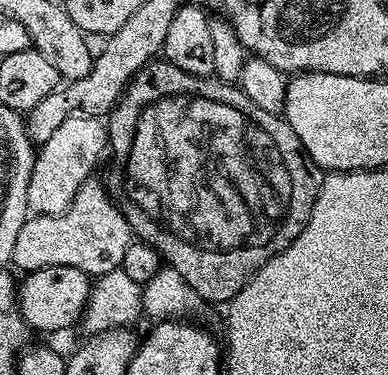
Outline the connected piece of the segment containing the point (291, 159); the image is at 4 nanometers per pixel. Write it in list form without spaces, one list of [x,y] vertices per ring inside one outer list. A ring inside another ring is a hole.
[[[152,61],[146,64],[146,66],[128,82],[128,87],[125,88],[124,94],[118,99],[116,106],[113,107],[111,114],[108,116],[107,130],[109,133],[109,147],[111,148],[111,155],[113,151],[113,187],[111,183],[111,194],[113,202],[121,208],[121,212],[125,215],[125,220],[129,222],[130,232],[132,232],[132,234],[136,236],[140,242],[154,247],[154,249],[161,254],[162,260],[164,260],[168,266],[173,267],[175,272],[179,273],[180,277],[183,277],[183,281],[188,283],[188,285],[191,285],[191,289],[193,289],[195,293],[198,294],[198,297],[206,304],[221,303],[221,305],[227,305],[230,301],[232,301],[239,293],[239,289],[243,289],[243,285],[247,285],[249,278],[252,277],[252,275],[254,275],[255,272],[258,271],[270,257],[279,254],[280,251],[287,249],[291,246],[291,244],[293,244],[295,237],[299,237],[299,233],[305,228],[307,221],[311,217],[313,206],[315,205],[315,197],[321,188],[321,181],[323,178],[321,168],[318,167],[316,161],[307,154],[305,147],[299,141],[299,137],[295,133],[295,129],[291,129],[289,122],[281,115],[266,113],[265,110],[259,109],[259,105],[254,105],[253,102],[251,102],[251,97],[247,97],[247,93],[243,93],[240,86],[232,83],[225,83],[216,77],[192,75],[183,69],[179,69],[173,63],[168,61]]]

